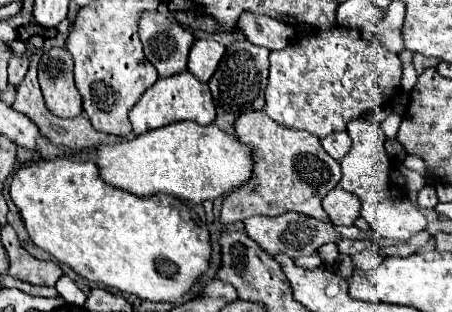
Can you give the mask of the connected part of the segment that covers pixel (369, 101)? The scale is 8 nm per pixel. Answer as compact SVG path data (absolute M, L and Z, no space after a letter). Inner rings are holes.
M334 25L332 29L312 29L310 33L300 35L292 45L288 45L288 49L270 53L270 79L264 111L276 123L304 129L322 139L334 131L346 131L346 125L352 119L380 107L382 99L400 87L400 79L402 67L398 55L388 51L376 39L368 39L360 31L344 25Z

